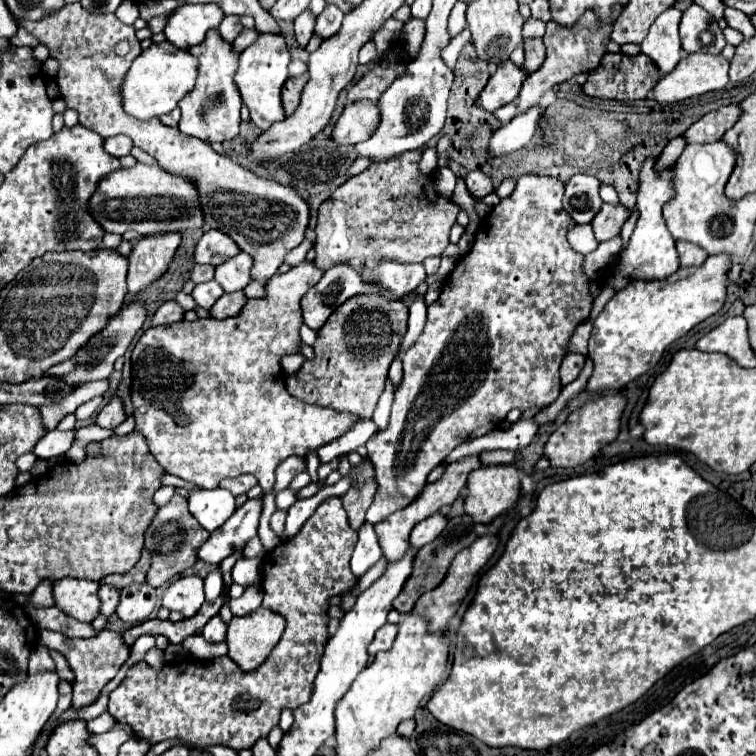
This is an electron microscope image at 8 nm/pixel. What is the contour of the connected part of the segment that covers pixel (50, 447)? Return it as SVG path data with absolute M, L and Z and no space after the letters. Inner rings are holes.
M50 431L46 433L38 443L36 447L32 449L32 453L38 457L38 459L52 459L52 457L58 457L60 453L64 455L70 445L74 441L74 431Z

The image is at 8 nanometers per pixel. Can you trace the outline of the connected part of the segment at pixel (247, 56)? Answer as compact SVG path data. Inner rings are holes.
M258 33L258 39L246 51L240 53L240 63L234 81L242 95L242 101L250 109L252 123L262 131L266 131L272 123L282 121L286 117L282 111L280 89L288 79L288 63L290 63L290 53L286 41L282 35L276 33Z

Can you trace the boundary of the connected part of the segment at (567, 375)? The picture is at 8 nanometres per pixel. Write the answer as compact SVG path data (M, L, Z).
M568 353L566 357L564 357L564 361L562 361L562 365L560 365L560 379L562 379L562 385L568 385L568 383L572 383L578 375L580 375L580 371L582 371L582 367L584 367L584 355L580 355L580 353Z

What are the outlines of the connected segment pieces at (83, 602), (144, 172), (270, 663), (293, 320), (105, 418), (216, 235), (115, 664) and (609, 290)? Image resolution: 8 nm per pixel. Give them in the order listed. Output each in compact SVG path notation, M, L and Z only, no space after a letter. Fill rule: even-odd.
M60 579L54 585L56 607L66 615L92 623L100 615L100 597L98 583L86 579Z
M138 163L132 169L118 169L100 181L96 193L90 199L92 217L108 233L126 233L130 229L140 235L152 235L158 231L184 231L202 229L204 213L200 207L200 195L196 183L184 175L174 175L160 165Z
M330 497L318 505L314 515L304 523L298 535L292 539L284 539L274 551L266 553L262 565L262 591L264 591L264 607L274 609L284 615L286 631L278 643L278 647L268 655L268 659L254 671L240 671L230 657L216 657L210 667L198 661L182 661L166 665L162 671L148 667L144 661L134 663L124 681L110 693L108 713L122 723L128 723L134 729L136 737L146 741L160 743L166 739L184 739L188 745L226 745L236 751L252 749L258 739L266 739L268 731L278 725L282 709L296 709L300 703L306 703L308 695L312 695L312 679L316 679L316 671L320 671L320 655L324 653L324 643L328 643L328 607L330 597L350 593L360 577L350 571L350 557L358 539L358 531L354 531L348 523L348 515L342 507L340 497Z
M302 261L300 265L292 267L288 273L280 275L276 273L268 285L266 285L266 297L264 299L250 299L244 307L244 311L240 313L240 317L232 317L232 319L198 319L198 321L180 321L180 323L172 323L172 325L162 325L162 327L150 327L140 341L136 343L134 351L132 351L132 401L136 407L134 419L136 419L136 431L142 433L148 441L148 447L152 451L152 455L156 457L156 461L170 473L176 477L182 477L186 481L196 483L202 489L216 489L218 483L226 477L238 477L240 473L252 473L262 491L272 491L272 479L276 479L276 467L280 461L284 461L290 455L296 457L304 457L308 451L318 449L322 445L332 443L334 439L338 439L340 435L344 435L348 429L352 429L358 421L362 421L360 415L352 415L352 413L338 413L334 409L328 407L320 407L320 405L310 405L304 403L296 397L292 397L284 385L284 373L280 367L280 359L282 355L290 355L290 353L298 353L298 347L302 345L298 331L302 325L302 311L300 311L300 299L304 297L304 293L314 287L320 281L320 275L324 275L324 271L320 271L314 263L310 261Z
M114 395L110 401L108 401L108 405L98 413L98 417L96 417L96 423L100 425L100 427L106 427L106 429L116 429L122 421L126 421L126 411L124 411L124 403L122 403L122 399L118 397L118 395Z
M210 229L198 241L194 257L196 257L196 263L200 265L206 263L206 265L218 267L220 263L224 263L224 259L238 253L240 253L240 247L236 247L236 243L228 235L224 235L218 229Z
M40 629L38 631L38 637L40 641L50 647L50 649L56 649L60 651L74 675L76 675L76 681L74 681L74 697L72 697L72 707L74 709L82 709L82 707L88 707L90 703L94 703L100 695L100 691L104 689L104 685L114 679L114 675L118 673L118 669L124 665L124 661L130 657L130 647L124 645L122 641L122 635L114 633L114 631L100 631L98 637L92 637L92 639L76 639L76 637L66 637L62 633L56 633L56 631L48 631L48 629Z
M606 285L606 287L602 289L602 293L594 299L594 307L592 307L592 311L590 311L590 321L598 317L598 313L600 313L600 311L602 311L602 307L604 307L612 297L614 297L614 293L616 293L616 289L614 289L614 287L610 287L610 285Z

